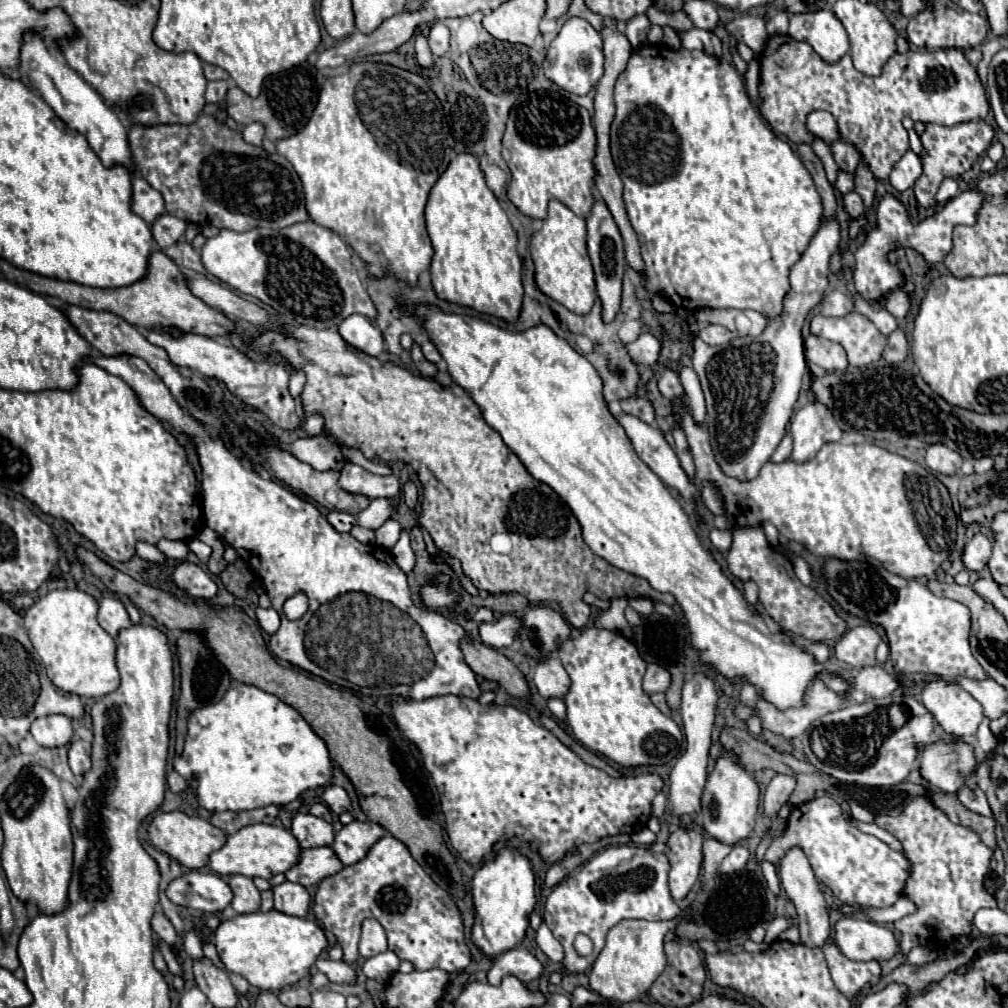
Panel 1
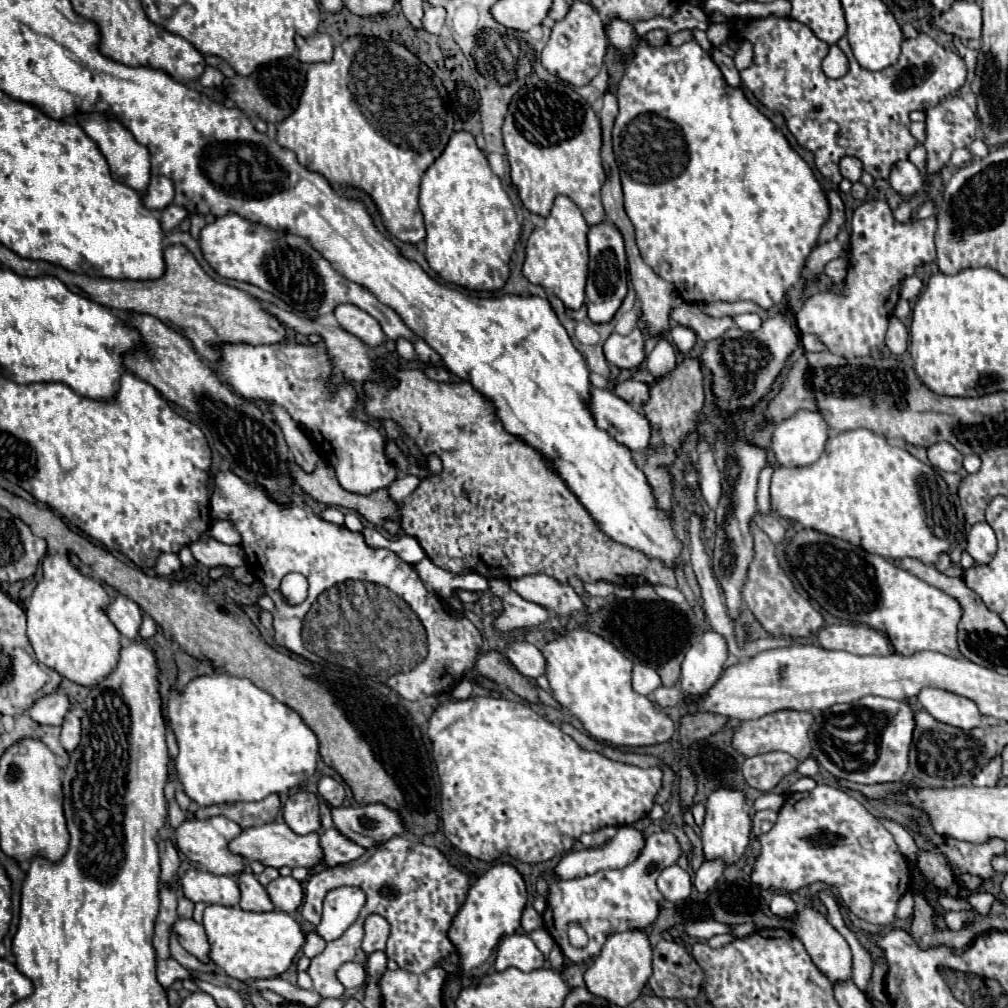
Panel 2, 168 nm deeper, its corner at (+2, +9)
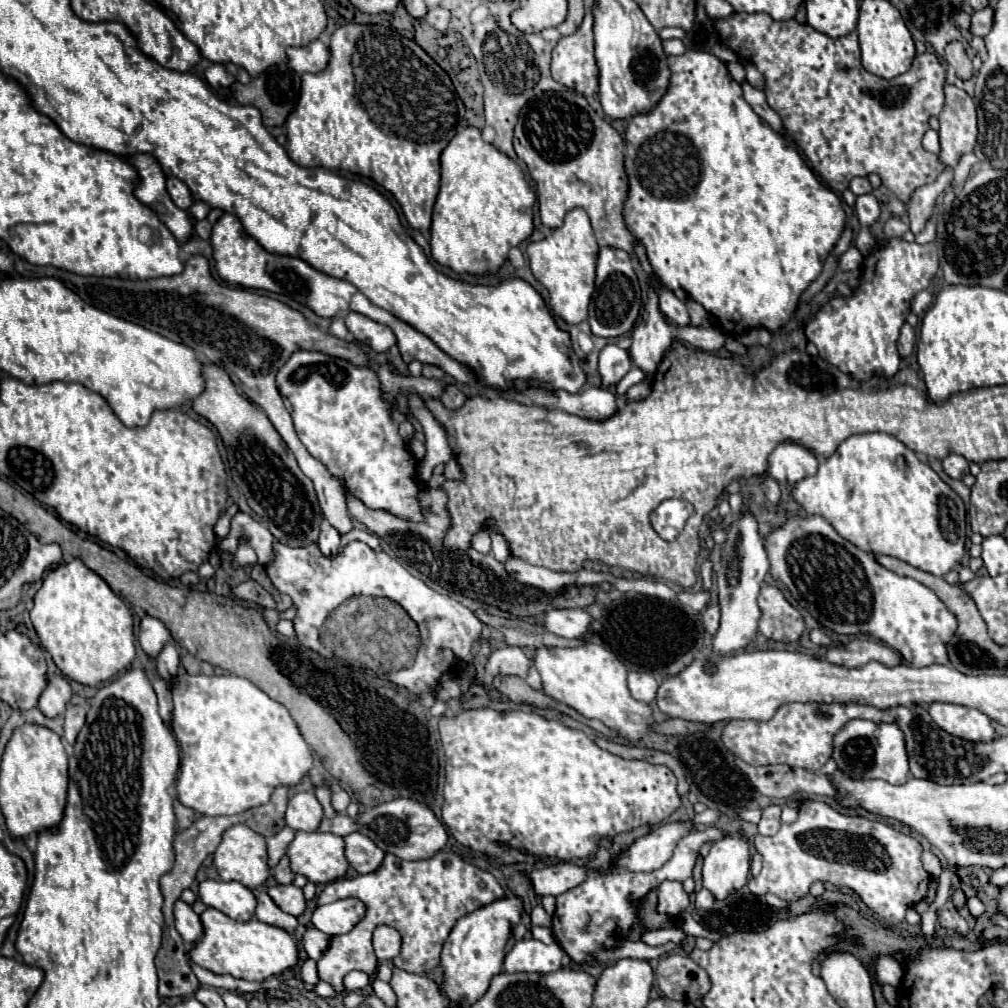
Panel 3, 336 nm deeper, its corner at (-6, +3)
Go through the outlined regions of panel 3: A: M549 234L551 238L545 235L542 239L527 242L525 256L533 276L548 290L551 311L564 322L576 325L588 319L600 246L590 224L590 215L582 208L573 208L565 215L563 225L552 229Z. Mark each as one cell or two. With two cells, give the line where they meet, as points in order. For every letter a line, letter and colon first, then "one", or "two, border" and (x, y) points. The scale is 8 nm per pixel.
A: one

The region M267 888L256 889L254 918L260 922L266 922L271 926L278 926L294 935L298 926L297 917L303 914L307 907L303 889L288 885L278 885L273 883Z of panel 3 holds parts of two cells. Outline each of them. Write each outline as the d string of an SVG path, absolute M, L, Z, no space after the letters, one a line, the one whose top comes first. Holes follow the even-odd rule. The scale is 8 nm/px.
M273 883L272 885L273 888L270 888L270 885L267 886L266 892L283 912L295 917L305 912L307 904L302 888L294 886L293 883L288 885Z
M266 888L256 889L254 893L255 899L257 900L254 918L260 920L260 922L271 924L271 926L283 928L294 935L296 931L295 928L298 926L297 917L283 912L283 910L273 902L271 896L266 892Z

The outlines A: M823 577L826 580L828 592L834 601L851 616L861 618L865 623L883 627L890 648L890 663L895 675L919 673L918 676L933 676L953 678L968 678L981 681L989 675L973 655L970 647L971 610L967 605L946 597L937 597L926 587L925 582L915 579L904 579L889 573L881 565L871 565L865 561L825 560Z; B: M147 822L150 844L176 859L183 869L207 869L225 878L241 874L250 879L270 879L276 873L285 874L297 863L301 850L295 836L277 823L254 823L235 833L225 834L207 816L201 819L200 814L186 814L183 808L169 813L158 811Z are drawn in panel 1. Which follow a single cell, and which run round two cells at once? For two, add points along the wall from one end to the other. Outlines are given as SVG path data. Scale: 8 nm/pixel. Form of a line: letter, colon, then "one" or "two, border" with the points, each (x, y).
A: one
B: two, border (226, 834), (224, 843), (208, 856), (205, 868)

